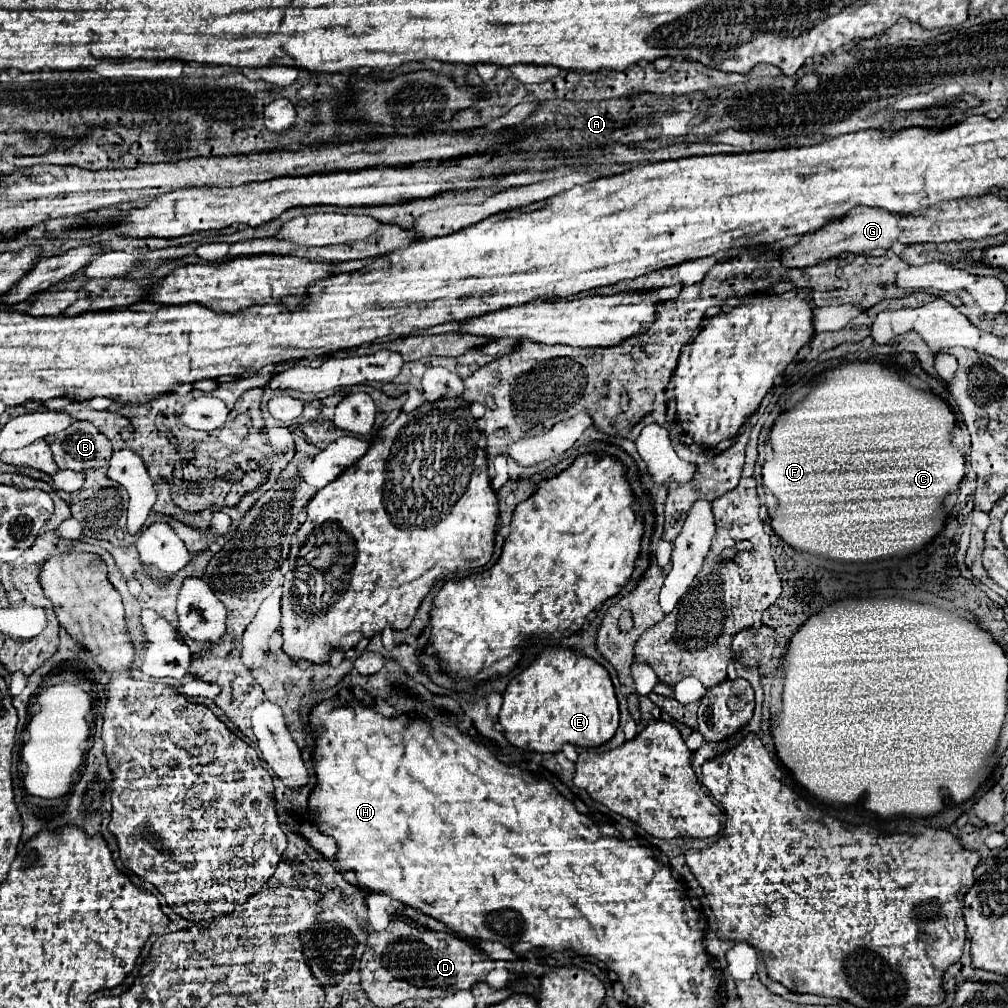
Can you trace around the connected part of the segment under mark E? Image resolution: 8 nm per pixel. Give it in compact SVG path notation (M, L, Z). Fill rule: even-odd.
M553 647L543 651L521 675L517 675L503 693L503 707L499 713L503 735L513 747L531 749L537 753L559 753L565 743L575 747L599 747L607 743L619 727L619 703L615 699L609 673L585 655L575 655L571 649Z

